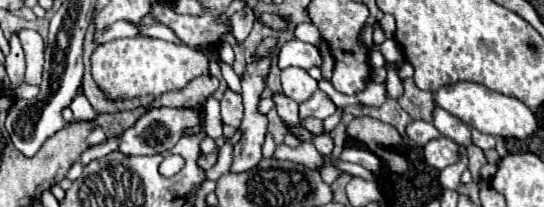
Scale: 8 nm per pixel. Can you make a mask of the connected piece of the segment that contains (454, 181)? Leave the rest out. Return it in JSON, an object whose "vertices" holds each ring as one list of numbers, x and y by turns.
{"vertices":[[464,146,458,148,458,162,452,164,452,166,446,166,444,170,439,173,439,183,443,190,456,190,460,186,460,176,462,172,468,168,468,152]]}

